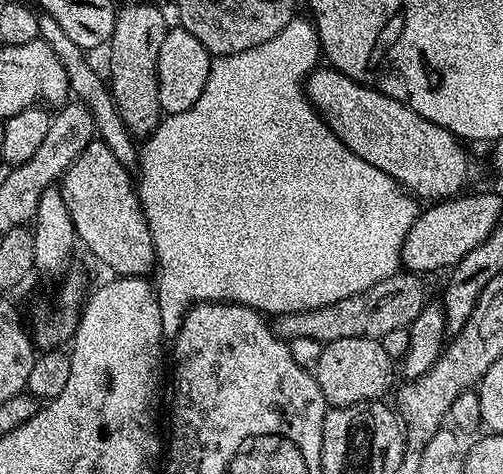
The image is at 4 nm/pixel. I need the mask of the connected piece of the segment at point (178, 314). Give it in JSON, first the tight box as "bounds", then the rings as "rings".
{"bounds":[136,56,420,338],"rings":[[[229,56],[217,57],[211,63],[208,82],[204,82],[204,90],[200,98],[196,98],[196,106],[180,114],[163,115],[153,132],[145,137],[143,144],[146,145],[138,156],[136,187],[138,201],[142,203],[146,221],[152,230],[158,276],[156,295],[163,337],[173,338],[178,335],[186,311],[195,304],[243,304],[263,314],[312,310],[340,302],[340,298],[352,298],[352,294],[360,294],[368,290],[368,286],[376,286],[376,282],[384,282],[384,278],[398,275],[402,268],[404,238],[408,230],[412,230],[412,222],[416,222],[420,211],[419,201],[391,176],[384,174],[384,170],[376,170],[376,166],[364,162],[360,154],[348,150],[348,146],[344,146],[344,142],[332,134],[330,127],[313,107],[308,110],[288,110],[281,98],[271,98],[264,90],[239,90],[232,83]]]}

